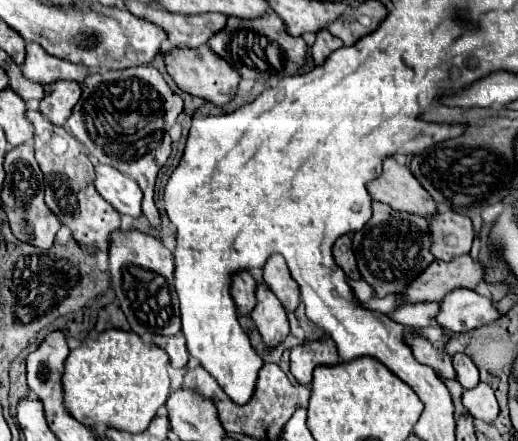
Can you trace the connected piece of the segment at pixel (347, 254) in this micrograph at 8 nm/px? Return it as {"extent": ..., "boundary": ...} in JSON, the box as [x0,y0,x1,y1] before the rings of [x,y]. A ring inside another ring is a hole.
{"extent":[332,236,360,280],"boundary":[[[340,236],[334,246],[332,246],[332,254],[334,254],[334,260],[340,268],[344,268],[346,276],[352,278],[352,280],[358,280],[360,278],[360,272],[356,268],[356,260],[354,260],[354,252],[352,252],[352,240],[350,236]]]}

